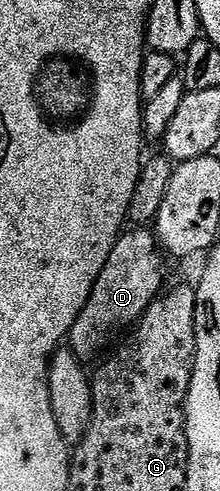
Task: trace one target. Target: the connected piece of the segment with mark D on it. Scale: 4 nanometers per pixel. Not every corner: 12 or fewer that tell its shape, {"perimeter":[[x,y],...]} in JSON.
{"perimeter":[[117,238],[72,329],[77,358],[94,357],[156,301],[158,239]]}

